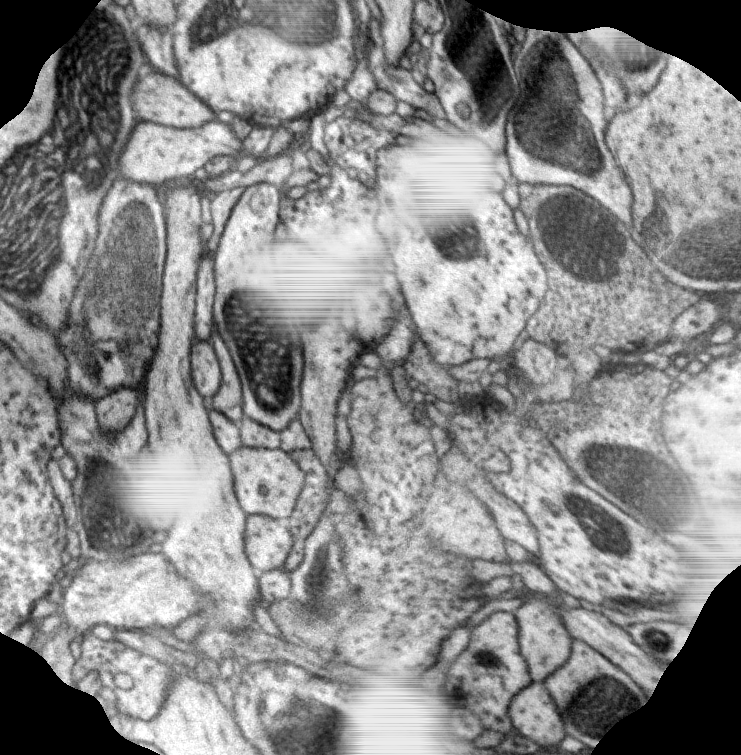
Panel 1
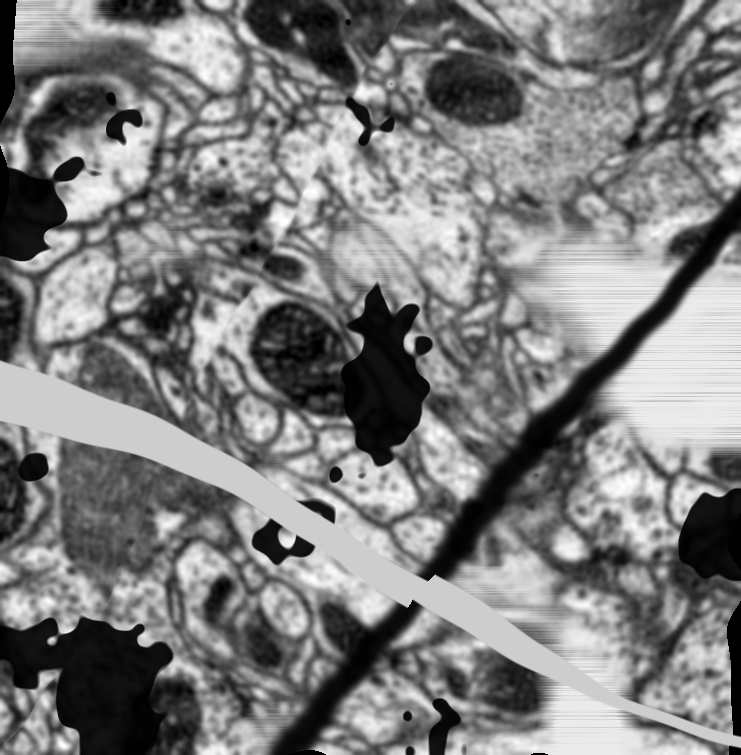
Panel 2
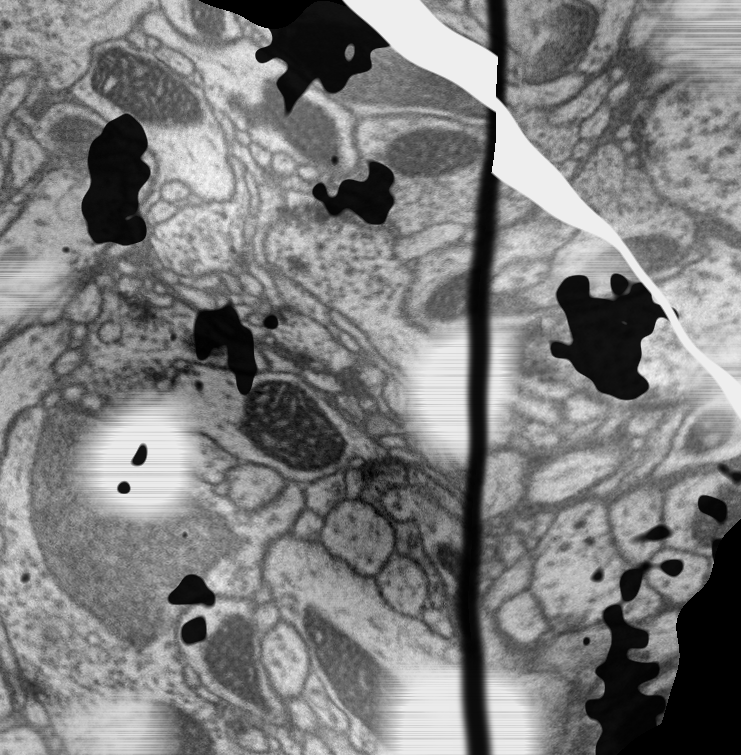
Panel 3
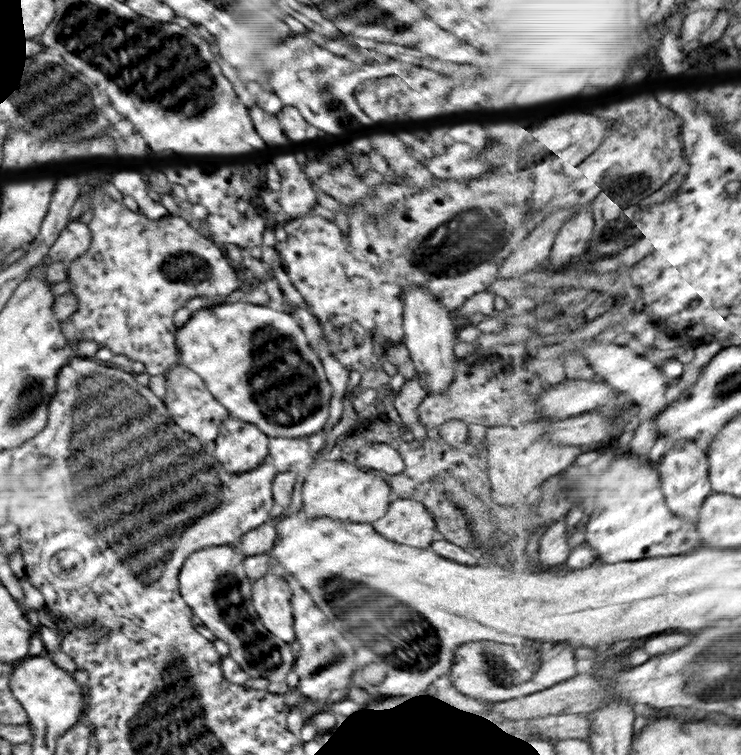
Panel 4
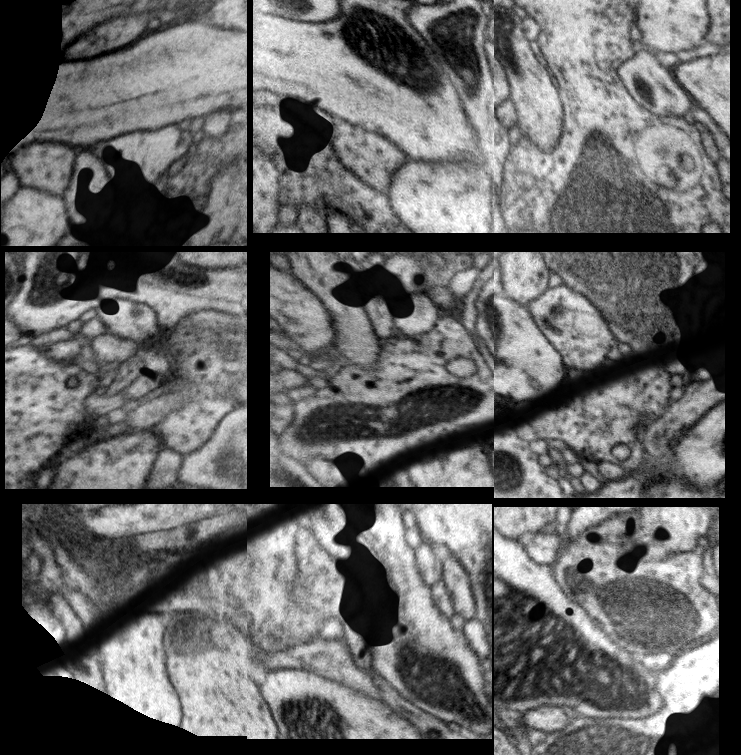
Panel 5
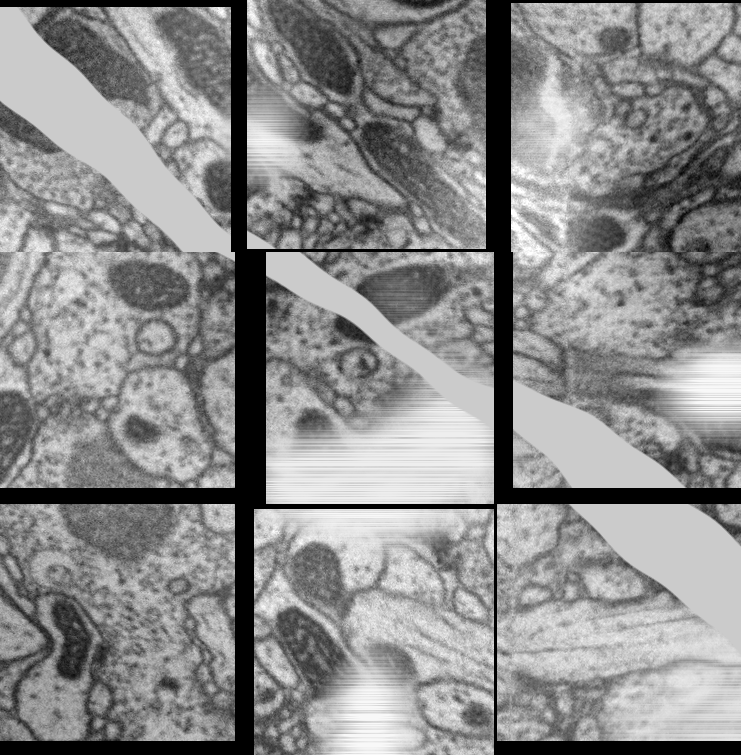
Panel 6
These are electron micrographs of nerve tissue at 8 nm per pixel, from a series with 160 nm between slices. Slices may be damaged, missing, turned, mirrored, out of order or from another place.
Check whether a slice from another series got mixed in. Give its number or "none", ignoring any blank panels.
none

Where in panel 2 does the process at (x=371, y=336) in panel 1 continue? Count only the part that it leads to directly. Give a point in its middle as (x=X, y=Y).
(x=347, y=250)

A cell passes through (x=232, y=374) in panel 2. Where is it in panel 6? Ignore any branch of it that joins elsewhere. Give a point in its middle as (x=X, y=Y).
(x=156, y=422)

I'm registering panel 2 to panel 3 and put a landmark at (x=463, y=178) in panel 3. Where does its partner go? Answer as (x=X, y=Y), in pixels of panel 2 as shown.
(x=490, y=126)

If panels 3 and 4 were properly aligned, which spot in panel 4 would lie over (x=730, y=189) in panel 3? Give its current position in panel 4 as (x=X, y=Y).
(x=722, y=106)

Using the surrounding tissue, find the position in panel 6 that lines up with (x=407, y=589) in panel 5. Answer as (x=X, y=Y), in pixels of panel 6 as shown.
(x=332, y=79)

